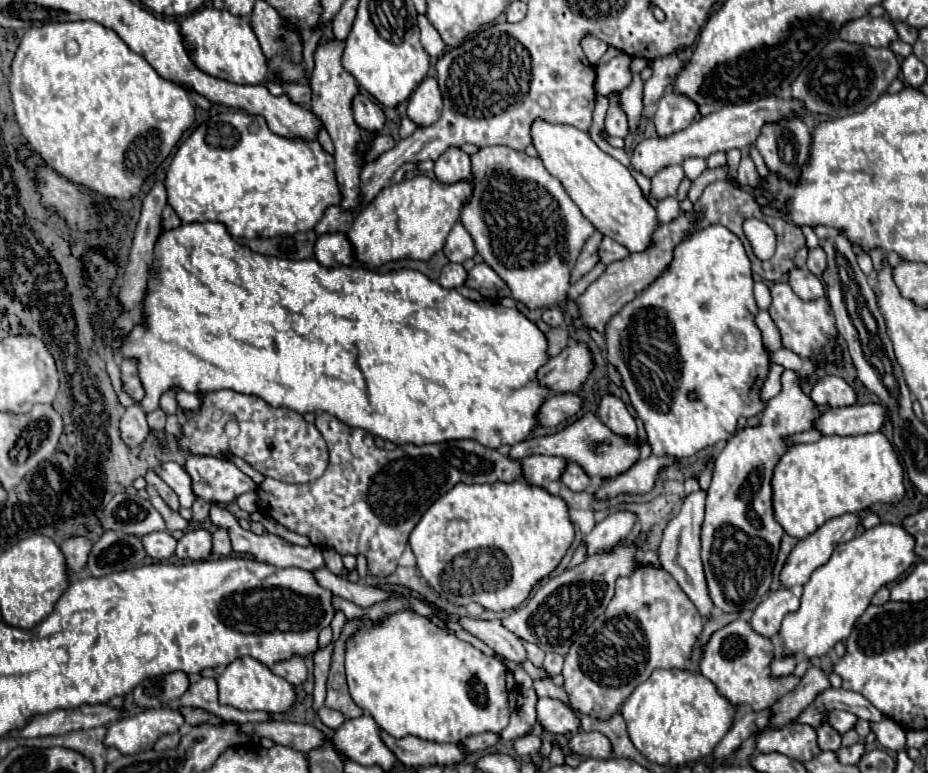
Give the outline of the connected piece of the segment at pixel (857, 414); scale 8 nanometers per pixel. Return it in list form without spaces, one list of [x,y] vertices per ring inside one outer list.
[[[870,402],[842,408],[824,408],[822,416],[814,422],[814,426],[826,436],[856,436],[878,432],[884,426],[886,418],[886,406]]]

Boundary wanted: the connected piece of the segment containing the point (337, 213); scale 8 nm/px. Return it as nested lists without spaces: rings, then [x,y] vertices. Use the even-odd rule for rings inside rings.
[[[332,206],[326,210],[324,218],[316,224],[316,234],[326,234],[326,232],[340,232],[344,226],[348,226],[354,220],[350,212],[342,212],[340,206]]]

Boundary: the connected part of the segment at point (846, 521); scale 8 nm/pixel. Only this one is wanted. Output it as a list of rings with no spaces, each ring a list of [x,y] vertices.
[[[862,512],[862,514],[844,514],[844,516],[836,516],[832,520],[828,520],[824,526],[820,526],[814,534],[798,540],[798,544],[792,548],[792,552],[788,554],[788,560],[784,564],[784,568],[780,570],[780,584],[786,586],[786,588],[794,588],[794,586],[804,586],[806,580],[810,578],[810,574],[828,562],[828,558],[832,556],[834,548],[842,542],[848,542],[854,538],[856,534],[856,528],[858,524],[862,522],[862,518],[866,516],[868,512]]]

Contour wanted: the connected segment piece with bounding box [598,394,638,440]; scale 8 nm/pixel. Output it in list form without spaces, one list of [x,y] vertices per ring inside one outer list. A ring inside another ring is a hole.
[[[604,394],[600,404],[598,404],[598,416],[600,420],[612,428],[616,434],[624,434],[630,440],[638,440],[636,434],[636,422],[630,416],[630,412],[626,410],[624,402],[620,398],[616,398],[614,394]]]

